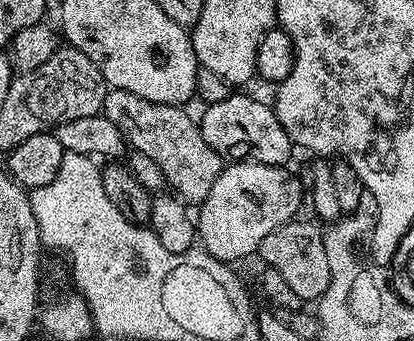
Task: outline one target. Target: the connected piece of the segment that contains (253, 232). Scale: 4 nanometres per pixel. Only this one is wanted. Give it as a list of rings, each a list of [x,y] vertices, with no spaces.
[[[252,160],[232,162],[224,167],[218,174],[214,186],[210,186],[206,198],[198,205],[198,215],[194,220],[199,243],[204,243],[201,244],[203,251],[209,252],[215,260],[240,260],[251,252],[253,255],[259,249],[262,238],[270,234],[270,230],[293,219],[299,213],[296,211],[300,208],[300,184],[287,172],[288,170],[287,167],[275,164],[255,164]]]

